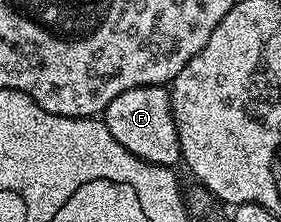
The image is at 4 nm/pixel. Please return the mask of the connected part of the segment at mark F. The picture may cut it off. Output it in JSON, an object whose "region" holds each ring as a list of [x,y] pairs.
{"region":[[[167,85],[139,86],[118,92],[118,96],[114,96],[114,100],[110,100],[105,108],[102,121],[110,136],[114,136],[114,140],[118,140],[126,152],[155,166],[175,167],[181,161],[172,95]]]}

